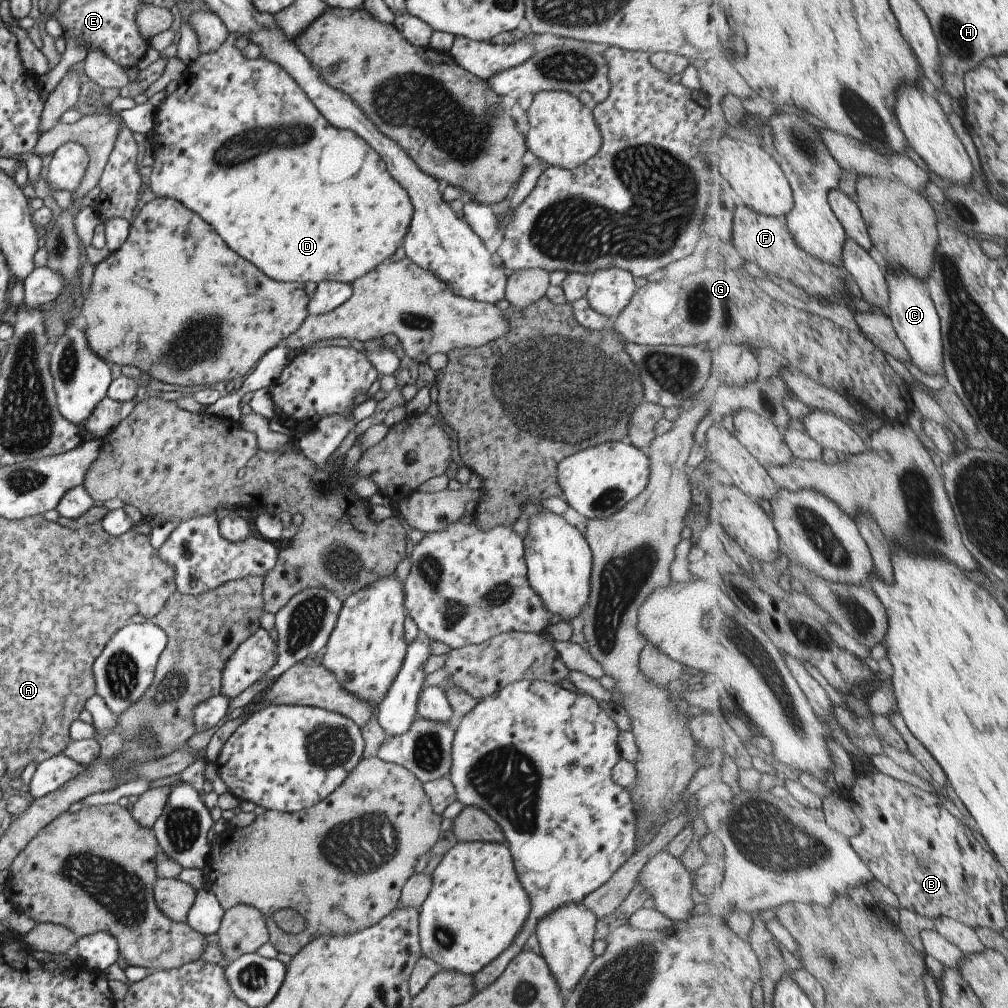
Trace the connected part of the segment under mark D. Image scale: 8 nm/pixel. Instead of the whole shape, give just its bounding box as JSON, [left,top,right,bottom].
[148,31,412,285]

